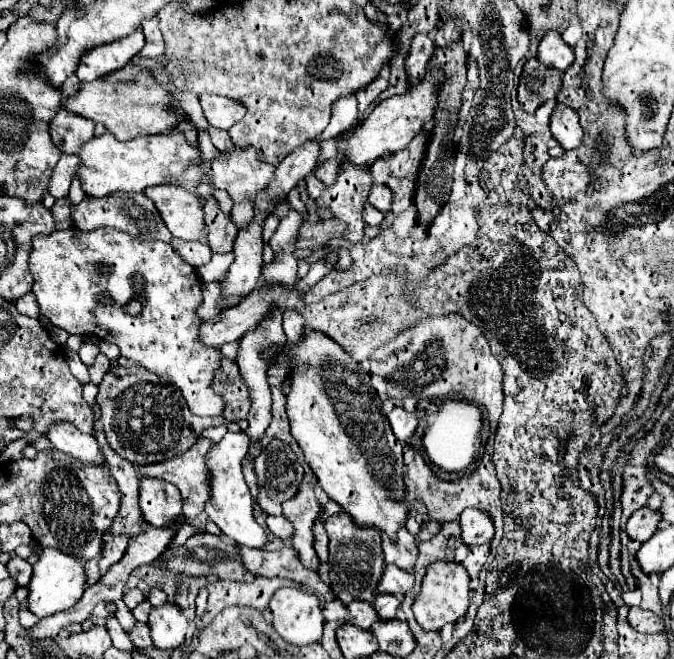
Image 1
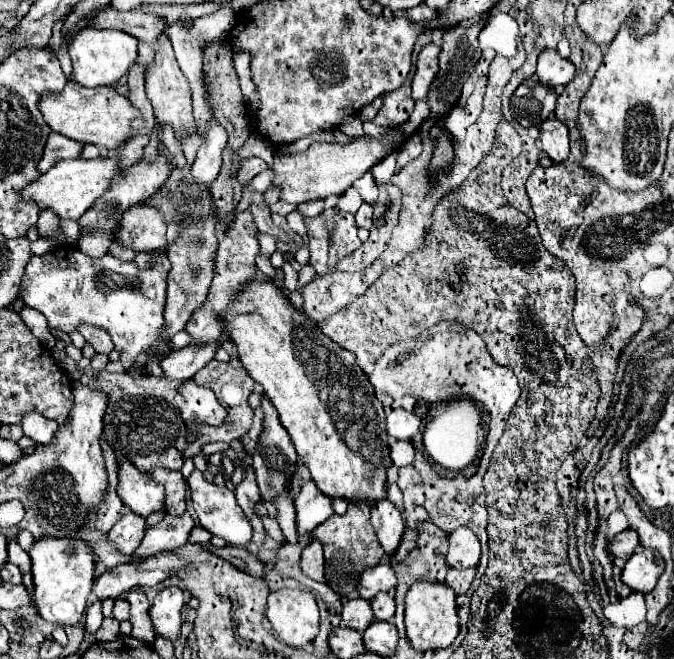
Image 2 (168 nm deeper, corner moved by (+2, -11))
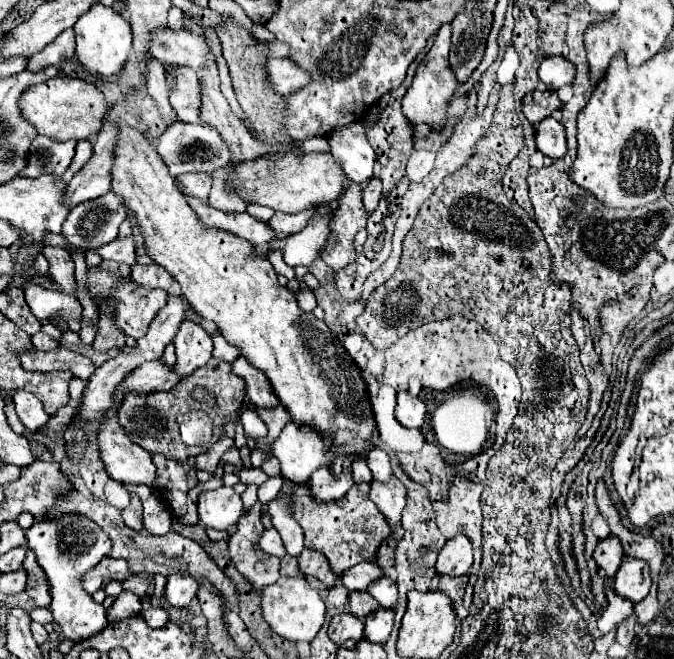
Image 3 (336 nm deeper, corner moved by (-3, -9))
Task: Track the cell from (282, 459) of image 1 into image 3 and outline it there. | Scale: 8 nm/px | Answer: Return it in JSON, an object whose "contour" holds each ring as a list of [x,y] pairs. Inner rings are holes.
{"contour":[[[238,357],[232,363],[232,373],[246,381],[246,397],[256,407],[274,407],[280,403],[270,385],[270,379],[264,373],[260,373],[260,369],[252,367],[246,357]]]}

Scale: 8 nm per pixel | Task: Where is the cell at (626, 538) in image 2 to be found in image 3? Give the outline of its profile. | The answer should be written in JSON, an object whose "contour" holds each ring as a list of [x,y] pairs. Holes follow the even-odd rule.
{"contour":[[[606,537],[604,541],[600,541],[594,549],[594,561],[600,569],[604,569],[606,577],[614,577],[616,569],[622,563],[624,551],[620,551],[620,541],[616,541],[616,537]]]}

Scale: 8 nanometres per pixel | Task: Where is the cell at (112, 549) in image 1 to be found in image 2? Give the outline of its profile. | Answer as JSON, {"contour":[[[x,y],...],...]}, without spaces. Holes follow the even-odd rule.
{"contour":[[[127,511],[107,537],[115,543],[119,553],[131,555],[131,551],[135,551],[135,547],[141,543],[145,535],[145,527],[147,527],[145,519],[139,519],[139,515]]]}

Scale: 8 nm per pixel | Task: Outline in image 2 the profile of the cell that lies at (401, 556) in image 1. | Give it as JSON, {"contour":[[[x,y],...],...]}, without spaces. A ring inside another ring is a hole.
{"contour":[[[383,499],[383,503],[379,503],[375,511],[371,511],[371,525],[379,537],[385,555],[395,555],[405,533],[405,521],[389,499]]]}

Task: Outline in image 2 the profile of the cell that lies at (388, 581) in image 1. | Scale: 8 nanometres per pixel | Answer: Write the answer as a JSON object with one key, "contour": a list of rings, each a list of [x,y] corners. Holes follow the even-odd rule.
{"contour":[[[381,563],[379,567],[371,567],[371,571],[363,571],[363,579],[359,581],[359,595],[365,601],[371,601],[377,593],[391,593],[397,589],[397,575],[391,563]]]}

